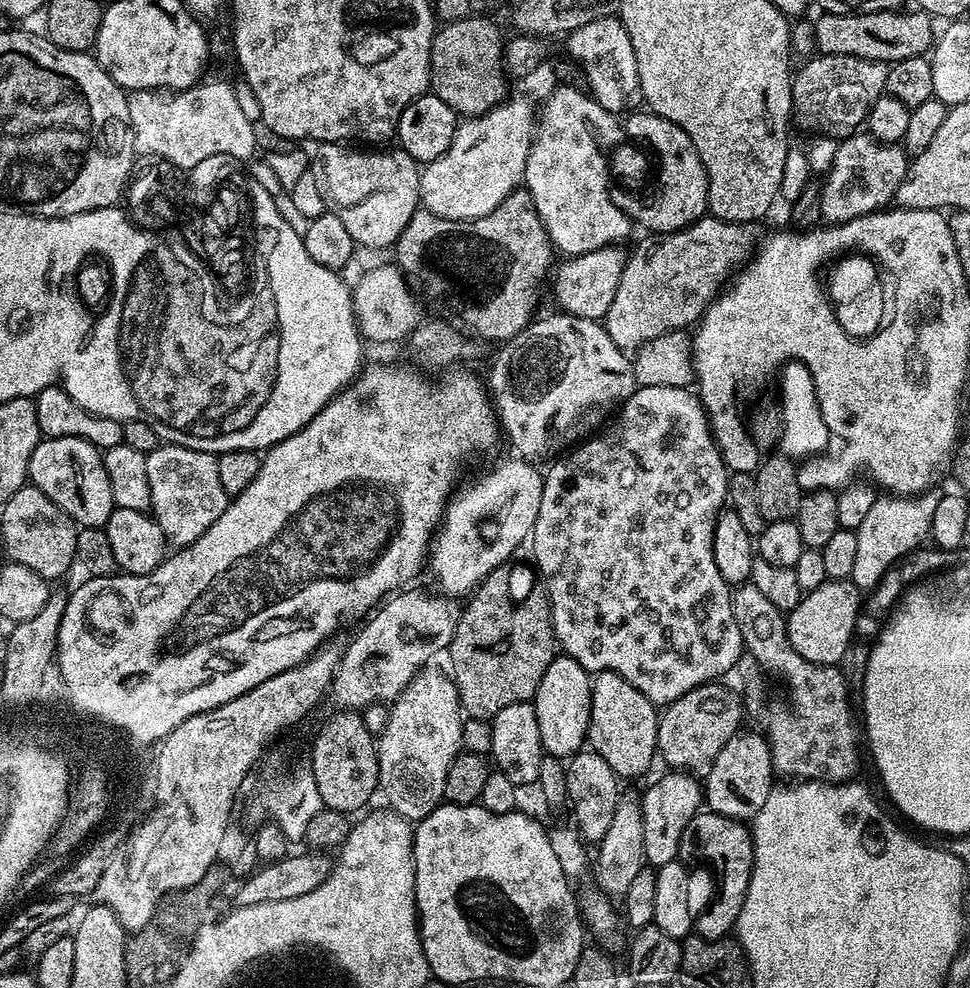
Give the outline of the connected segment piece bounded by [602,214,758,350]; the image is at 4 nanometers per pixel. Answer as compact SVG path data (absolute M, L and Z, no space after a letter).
M708 214L703 220L694 221L690 227L680 232L666 232L655 238L648 238L652 240L642 241L633 252L631 250L627 253L614 300L607 316L602 320L610 338L620 348L635 350L642 347L646 341L664 336L667 332L691 329L720 295L733 273L749 263L750 257L757 251L758 236L756 240L754 229L752 224L731 224Z

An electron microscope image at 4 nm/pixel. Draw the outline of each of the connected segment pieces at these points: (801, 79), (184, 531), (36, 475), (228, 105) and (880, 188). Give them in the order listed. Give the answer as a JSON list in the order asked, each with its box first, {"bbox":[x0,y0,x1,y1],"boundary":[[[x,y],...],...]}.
[{"bbox":[792,54,889,138],"boundary":[[[816,54],[802,64],[792,78],[794,116],[806,127],[817,128],[816,132],[825,137],[840,138],[849,130],[859,129],[867,121],[874,102],[885,95],[889,65],[881,60]]]},{"bbox":[146,443,230,546],"boundary":[[[161,443],[146,455],[146,478],[150,482],[150,509],[165,537],[176,546],[193,544],[226,510],[230,497],[218,478],[218,460],[211,452]]]},{"bbox":[30,438,116,528],"boundary":[[[44,438],[30,454],[31,487],[42,490],[80,528],[101,528],[116,507],[101,449],[82,438]]]},{"bbox":[127,82,256,170],"boundary":[[[201,82],[195,88],[176,90],[171,94],[161,94],[156,90],[132,90],[127,97],[136,151],[141,157],[166,158],[181,170],[191,170],[204,164],[211,156],[224,156],[241,162],[253,159],[256,128],[242,114],[231,83]]]},{"bbox":[820,132,910,225],"boundary":[[[856,132],[847,135],[838,143],[836,156],[833,164],[826,173],[820,190],[821,221],[827,225],[844,224],[846,221],[853,221],[854,218],[865,216],[868,213],[885,209],[894,199],[898,186],[901,185],[910,163],[907,151],[897,143],[882,144],[864,132]]]}]

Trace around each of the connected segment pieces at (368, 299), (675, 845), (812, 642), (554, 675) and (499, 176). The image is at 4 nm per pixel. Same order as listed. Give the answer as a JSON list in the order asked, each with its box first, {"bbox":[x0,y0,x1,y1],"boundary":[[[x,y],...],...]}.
[{"bbox":[351,263,422,344],"boundary":[[[395,263],[380,264],[372,268],[351,289],[352,305],[356,307],[356,315],[360,331],[365,341],[373,340],[376,344],[392,344],[395,340],[407,341],[408,336],[422,323],[420,304],[414,293],[408,289],[409,281],[404,272]]]},{"bbox":[639,770,705,866],"boundary":[[[675,770],[665,771],[665,776],[660,776],[648,789],[644,796],[639,797],[640,809],[642,810],[642,842],[644,843],[644,859],[649,865],[659,866],[677,859],[680,856],[680,843],[682,834],[687,832],[690,822],[701,811],[705,803],[704,790],[701,781],[691,776],[689,772],[678,772]]]},{"bbox":[787,579,861,665],"boundary":[[[851,579],[825,580],[822,586],[806,592],[798,606],[794,606],[794,610],[787,613],[790,646],[794,646],[794,650],[798,650],[802,658],[806,658],[806,662],[839,665],[846,650],[852,645],[861,607],[861,589]]]},{"bbox":[534,654,592,758],"boundary":[[[558,654],[546,666],[542,682],[534,697],[538,714],[538,734],[542,734],[545,753],[557,758],[571,758],[585,747],[588,739],[590,706],[592,705],[592,676],[574,658]]]},{"bbox":[420,96,538,219],"boundary":[[[514,96],[505,99],[503,104],[490,109],[486,114],[465,119],[456,129],[450,150],[423,165],[420,174],[420,203],[423,208],[432,211],[438,218],[478,219],[490,214],[511,192],[521,187],[538,116],[534,108],[532,112],[532,104],[526,97]]]}]

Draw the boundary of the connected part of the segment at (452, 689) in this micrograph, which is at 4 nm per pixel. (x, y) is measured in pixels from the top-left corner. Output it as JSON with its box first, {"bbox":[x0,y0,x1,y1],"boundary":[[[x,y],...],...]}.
{"bbox":[377,670,463,822],"boundary":[[[420,670],[404,689],[391,701],[386,730],[377,739],[379,758],[379,791],[385,796],[387,807],[410,822],[419,822],[443,803],[446,776],[450,766],[461,752],[461,726],[463,724],[460,695],[456,683],[440,672]]]}

